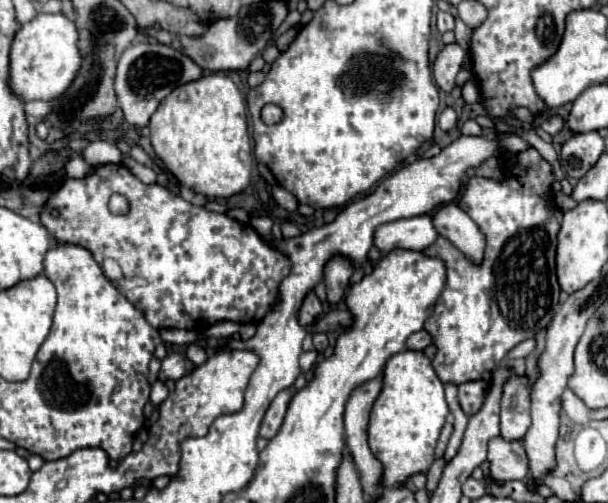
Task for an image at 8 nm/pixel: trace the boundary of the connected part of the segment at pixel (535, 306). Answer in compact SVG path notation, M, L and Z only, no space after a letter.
M534 149L520 151L516 161L504 171L504 179L470 177L458 199L458 207L466 211L486 237L482 263L468 259L452 241L438 235L438 239L422 253L426 257L442 259L446 265L446 285L436 301L434 313L426 319L424 329L432 335L436 357L432 359L434 371L442 383L468 383L486 379L492 369L504 361L506 353L520 341L534 337L546 329L560 305L560 285L556 277L556 245L560 231L560 213L552 205L552 183L556 181L552 165Z

